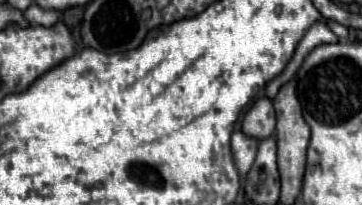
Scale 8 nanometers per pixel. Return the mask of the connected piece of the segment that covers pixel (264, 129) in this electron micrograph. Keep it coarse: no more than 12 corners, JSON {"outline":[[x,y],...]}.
{"outline":[[259,98],[245,114],[241,130],[265,140],[275,134],[275,110]]}

